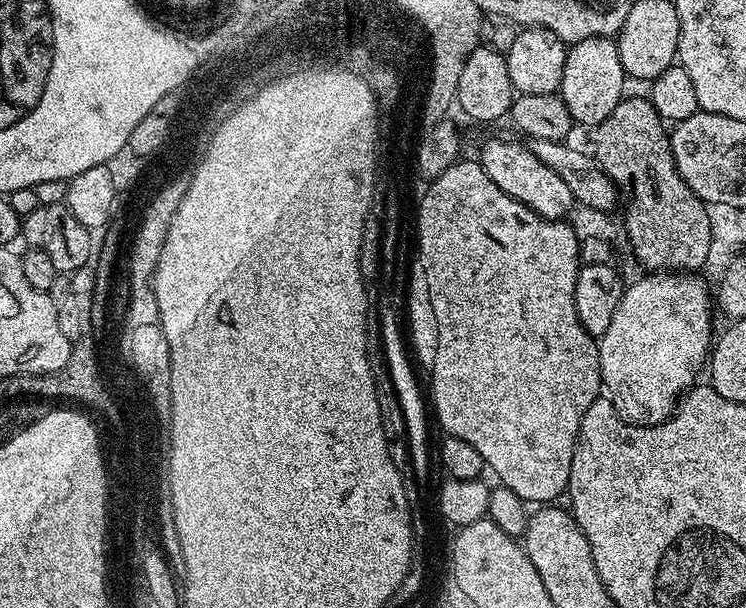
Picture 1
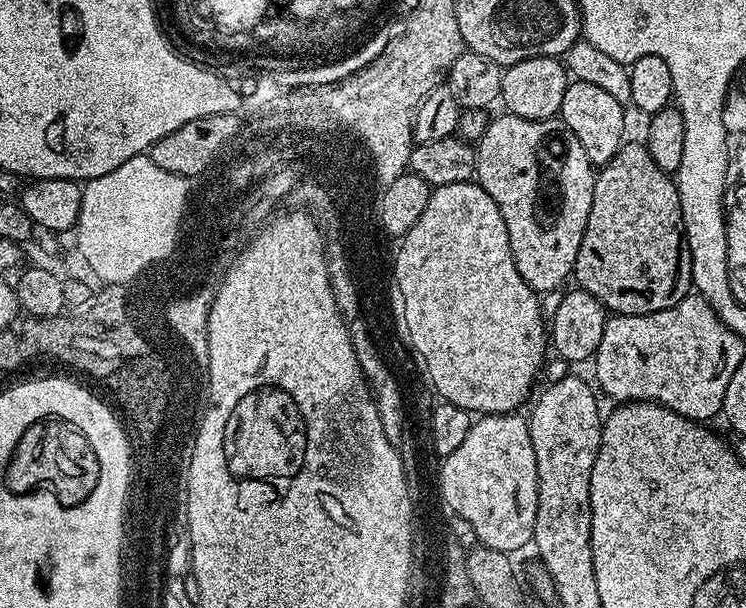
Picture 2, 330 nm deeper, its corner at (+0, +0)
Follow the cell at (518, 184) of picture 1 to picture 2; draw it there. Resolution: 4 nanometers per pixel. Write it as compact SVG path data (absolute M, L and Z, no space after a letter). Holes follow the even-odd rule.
M511 114L489 119L486 134L475 145L475 183L480 185L498 206L502 222L506 222L506 234L510 238L510 250L518 274L538 294L560 288L563 280L573 275L572 267L578 258L578 246L590 218L590 202L594 198L596 172L582 150L582 142L572 136L559 119L527 120Z

